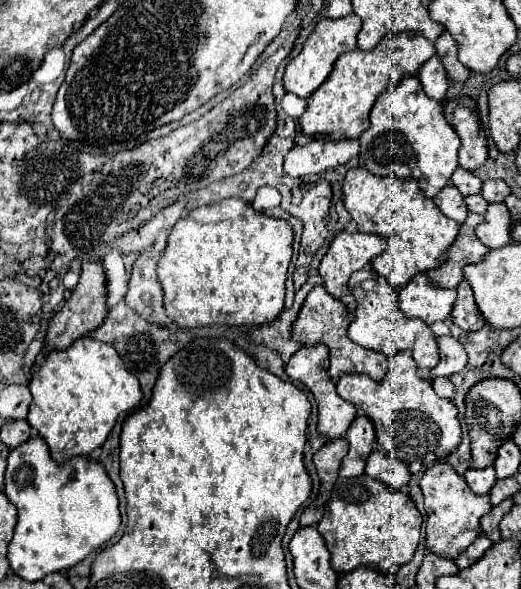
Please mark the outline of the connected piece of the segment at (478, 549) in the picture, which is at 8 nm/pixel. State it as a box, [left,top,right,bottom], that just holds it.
[465,534,493,562]

